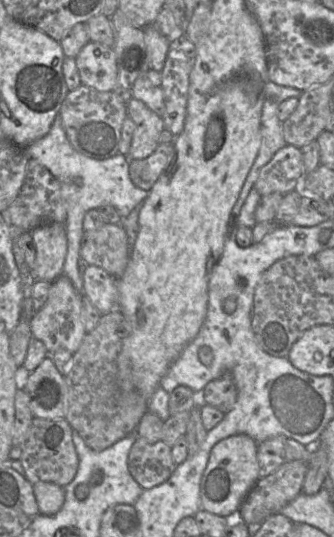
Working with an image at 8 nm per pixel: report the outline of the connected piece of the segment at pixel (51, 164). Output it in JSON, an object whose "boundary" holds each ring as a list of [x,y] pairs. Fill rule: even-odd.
{"boundary":[[[59,115],[54,119],[49,132],[42,138],[29,144],[26,153],[46,167],[61,183],[61,194],[67,207],[65,229],[67,236],[67,255],[63,266],[63,274],[67,276],[77,291],[83,291],[83,260],[80,248],[83,237],[83,219],[90,209],[105,205],[115,207],[121,216],[126,218],[139,202],[144,202],[149,191],[138,188],[129,176],[127,156],[120,153],[107,159],[94,159],[78,152],[69,142],[62,120]],[[74,179],[81,179],[81,184],[75,184]]]}

